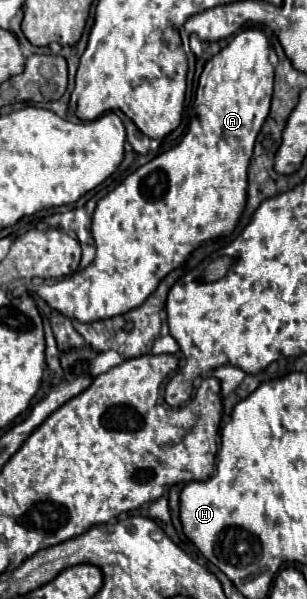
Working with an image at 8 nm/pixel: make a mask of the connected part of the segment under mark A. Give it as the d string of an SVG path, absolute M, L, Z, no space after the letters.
M259 28L243 30L208 62L199 79L194 100L195 114L185 140L137 168L97 202L91 219L91 234L97 248L95 262L69 280L53 284L45 282L37 288L37 294L57 312L69 318L73 316L79 322L125 314L127 310L141 306L157 284L171 270L179 268L195 248L207 240L225 238L235 230L247 202L247 170L253 144L269 114L273 94L273 66L269 62L267 36Z

